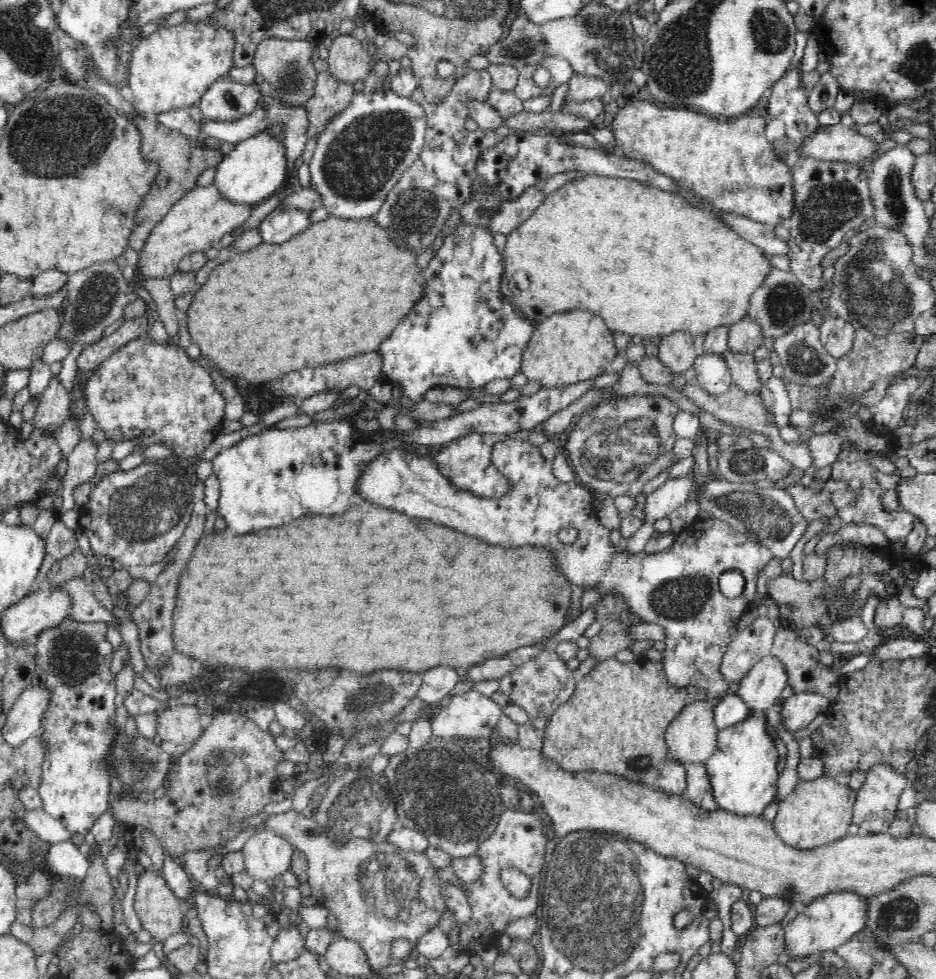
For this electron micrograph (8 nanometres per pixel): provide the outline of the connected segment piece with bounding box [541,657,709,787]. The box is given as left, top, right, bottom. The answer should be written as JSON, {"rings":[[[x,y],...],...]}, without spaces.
{"rings":[[[610,657],[578,682],[573,696],[548,719],[542,756],[570,775],[604,772],[653,787],[668,760],[665,732],[670,722],[698,700],[709,700],[707,690],[674,686],[661,662],[622,664]]]}

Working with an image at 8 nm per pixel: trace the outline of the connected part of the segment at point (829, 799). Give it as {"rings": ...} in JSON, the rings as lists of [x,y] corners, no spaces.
{"rings":[[[829,777],[799,781],[786,801],[778,804],[777,815],[773,820],[774,829],[790,846],[801,849],[823,847],[849,835],[855,798],[854,789]]]}

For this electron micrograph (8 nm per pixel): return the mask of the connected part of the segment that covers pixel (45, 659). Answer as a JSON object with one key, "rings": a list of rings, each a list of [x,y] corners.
{"rings":[[[71,616],[57,628],[38,635],[32,639],[36,645],[37,672],[34,682],[42,686],[55,689],[47,714],[42,718],[42,739],[48,743],[46,763],[43,765],[42,781],[39,784],[39,795],[43,802],[43,809],[58,820],[61,820],[68,832],[72,834],[88,834],[94,822],[110,811],[110,804],[120,799],[121,784],[114,784],[110,772],[104,765],[103,756],[109,749],[113,739],[111,724],[116,717],[116,676],[110,671],[114,658],[112,645],[107,636],[110,626],[108,622],[93,624],[78,624],[72,621]]]}

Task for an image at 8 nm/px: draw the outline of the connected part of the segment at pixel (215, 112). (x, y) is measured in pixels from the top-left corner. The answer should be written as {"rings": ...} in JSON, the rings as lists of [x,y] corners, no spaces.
{"rings":[[[227,78],[218,80],[199,100],[202,122],[230,122],[252,114],[259,108],[258,86],[259,81],[241,84]]]}

